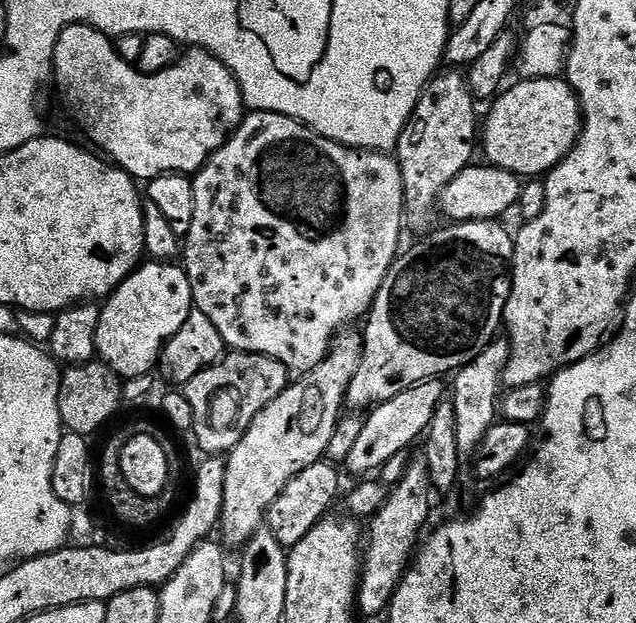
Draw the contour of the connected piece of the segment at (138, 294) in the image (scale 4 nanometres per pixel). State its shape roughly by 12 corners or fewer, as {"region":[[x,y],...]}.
{"region":[[140,264],[106,298],[98,360],[152,372],[189,319],[182,264]]}

